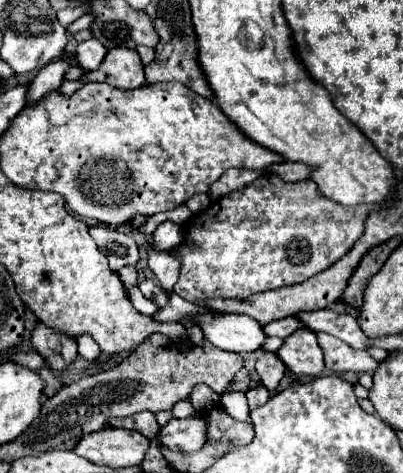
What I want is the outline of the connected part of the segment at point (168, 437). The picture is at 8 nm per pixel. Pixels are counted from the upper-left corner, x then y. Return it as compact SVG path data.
M198 415L188 419L172 419L166 427L162 427L160 441L172 451L194 453L206 441L206 421Z

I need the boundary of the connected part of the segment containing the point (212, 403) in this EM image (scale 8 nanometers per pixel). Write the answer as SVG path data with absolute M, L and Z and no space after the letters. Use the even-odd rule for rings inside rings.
M196 385L190 393L190 401L192 401L196 411L204 411L204 409L218 407L220 405L220 395L214 393L212 389L208 389L206 385Z

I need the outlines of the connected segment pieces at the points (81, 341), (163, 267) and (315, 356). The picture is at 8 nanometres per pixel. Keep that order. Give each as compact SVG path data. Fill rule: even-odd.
M82 333L82 335L78 335L76 341L78 341L78 353L80 353L84 359L88 359L88 361L96 361L96 359L98 359L100 347L98 347L98 343L94 341L92 335Z
M152 241L148 245L146 253L148 253L148 267L154 271L156 279L162 285L162 289L172 291L172 287L178 281L178 275L180 275L180 261L178 261L178 257L172 251L168 251L168 249L164 249L164 251L156 249L152 245Z
M300 327L286 337L278 349L278 357L294 375L320 375L324 371L324 353L316 333L308 327Z

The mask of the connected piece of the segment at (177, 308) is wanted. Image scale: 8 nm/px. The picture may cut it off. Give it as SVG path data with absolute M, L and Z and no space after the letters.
M176 293L170 295L170 305L166 305L164 309L160 309L158 313L152 315L154 321L158 323L168 323L168 321L184 321L188 315L192 313L204 313L202 309L198 309L194 303L184 301L182 297L178 297Z

